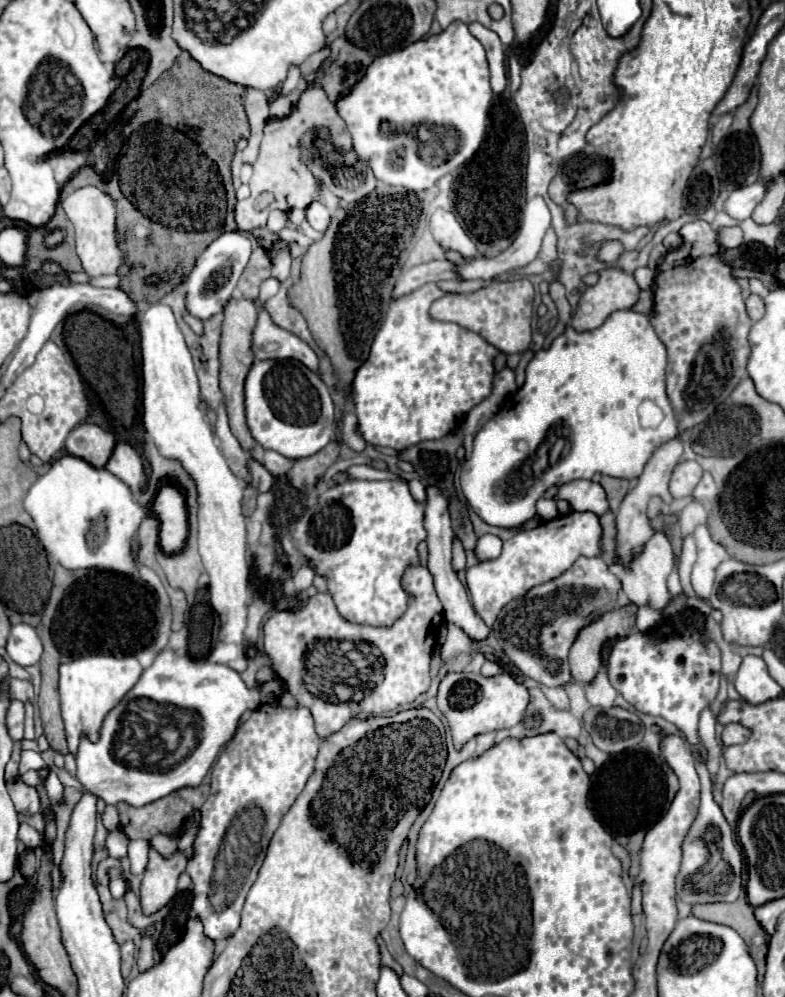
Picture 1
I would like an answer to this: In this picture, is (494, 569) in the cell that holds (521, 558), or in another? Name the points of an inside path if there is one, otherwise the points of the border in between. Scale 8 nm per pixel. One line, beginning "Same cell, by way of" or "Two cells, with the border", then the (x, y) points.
Same cell, by way of (510, 553)

